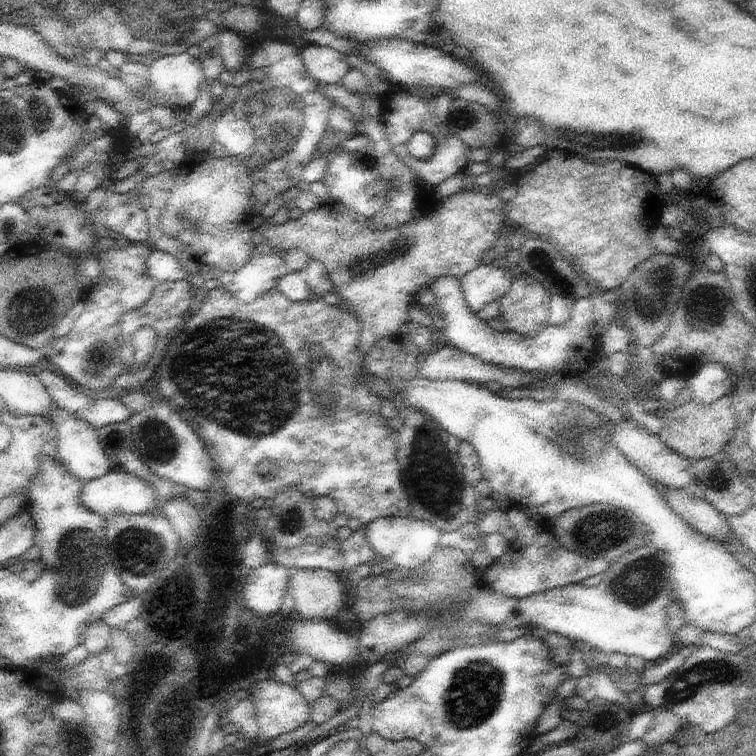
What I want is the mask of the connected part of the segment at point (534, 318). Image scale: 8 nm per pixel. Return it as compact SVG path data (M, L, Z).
M530 275L514 279L500 299L500 317L508 331L535 337L549 325L551 296L548 290Z

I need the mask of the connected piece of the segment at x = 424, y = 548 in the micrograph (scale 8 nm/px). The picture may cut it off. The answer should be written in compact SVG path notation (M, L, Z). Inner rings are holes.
M412 516L378 518L366 524L366 540L376 550L377 561L390 560L397 568L414 569L428 562L440 546L440 535L440 530L432 522Z

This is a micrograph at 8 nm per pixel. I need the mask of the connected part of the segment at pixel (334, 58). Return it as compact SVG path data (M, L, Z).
M310 42L308 45L302 49L302 58L304 58L306 70L319 82L340 84L344 76L352 70L346 54L324 44L320 46Z

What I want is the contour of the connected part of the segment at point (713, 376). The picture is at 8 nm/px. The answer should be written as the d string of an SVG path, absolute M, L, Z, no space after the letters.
M706 362L690 376L688 388L694 402L708 405L723 396L729 396L733 384L722 364Z

